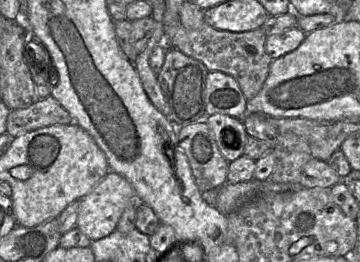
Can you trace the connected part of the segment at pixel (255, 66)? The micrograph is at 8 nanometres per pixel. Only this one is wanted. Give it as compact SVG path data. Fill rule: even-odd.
M177 21L177 25L164 24L164 44L201 61L208 71L220 71L232 76L239 84L246 101L260 92L269 74L273 59L265 50L266 38L267 35L261 28L237 33L215 29L206 22L196 30L184 28L180 21Z

